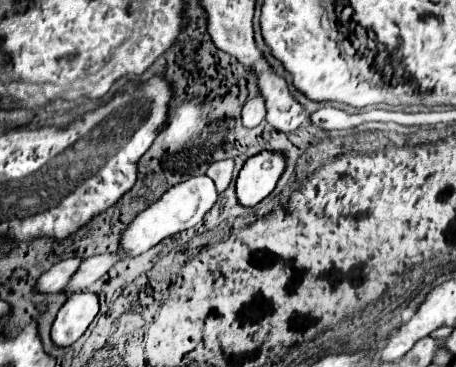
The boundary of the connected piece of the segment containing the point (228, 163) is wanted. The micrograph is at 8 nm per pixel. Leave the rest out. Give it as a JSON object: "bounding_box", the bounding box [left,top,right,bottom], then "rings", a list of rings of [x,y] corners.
{"bounding_box":[206,158,234,192],"rings":[[[228,158],[228,160],[220,160],[220,162],[214,162],[210,164],[206,176],[214,180],[218,192],[224,192],[228,186],[230,186],[230,180],[232,180],[232,170],[234,170],[234,160]]]}

